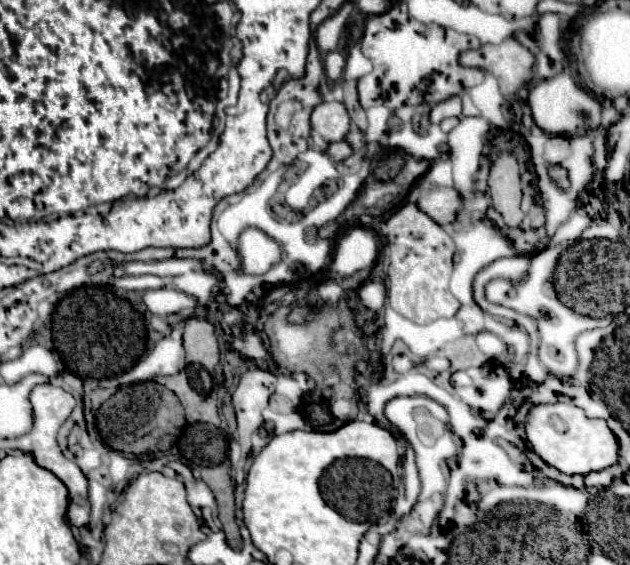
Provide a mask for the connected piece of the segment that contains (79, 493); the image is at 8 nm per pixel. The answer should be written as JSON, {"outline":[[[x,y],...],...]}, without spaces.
{"outline":[[[37,385],[31,391],[31,405],[33,405],[33,417],[35,417],[35,425],[33,429],[17,439],[17,451],[21,453],[31,453],[35,457],[35,463],[43,469],[49,469],[55,477],[59,477],[65,487],[69,489],[69,509],[67,509],[67,517],[69,523],[73,527],[85,527],[89,523],[89,499],[87,499],[87,479],[83,475],[83,471],[69,459],[65,459],[65,455],[61,453],[59,445],[57,445],[57,433],[59,427],[65,423],[65,419],[71,415],[73,407],[75,407],[75,399],[71,393],[67,393],[61,387],[55,385]]]}

